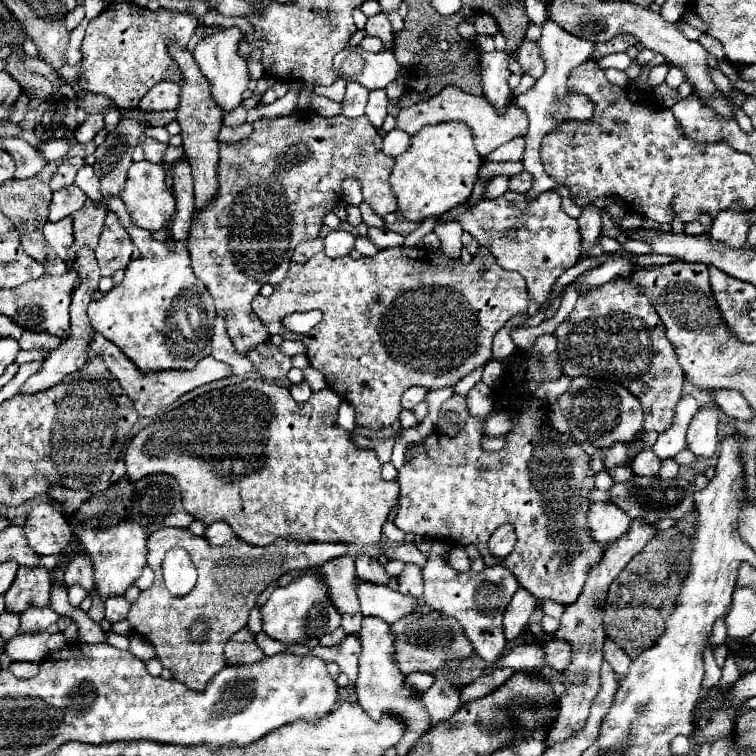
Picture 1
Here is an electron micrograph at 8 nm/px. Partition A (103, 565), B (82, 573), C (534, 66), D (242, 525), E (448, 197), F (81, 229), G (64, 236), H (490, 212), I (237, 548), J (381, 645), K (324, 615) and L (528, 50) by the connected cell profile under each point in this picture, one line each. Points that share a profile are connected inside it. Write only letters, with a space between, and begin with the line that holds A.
A
B
C L
D
E
F
G
H
I
J
K

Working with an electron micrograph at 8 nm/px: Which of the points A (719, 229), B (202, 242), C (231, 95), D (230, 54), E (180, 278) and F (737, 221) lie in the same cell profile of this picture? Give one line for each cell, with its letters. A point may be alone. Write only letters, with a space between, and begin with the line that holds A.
A F
B
C D
E

